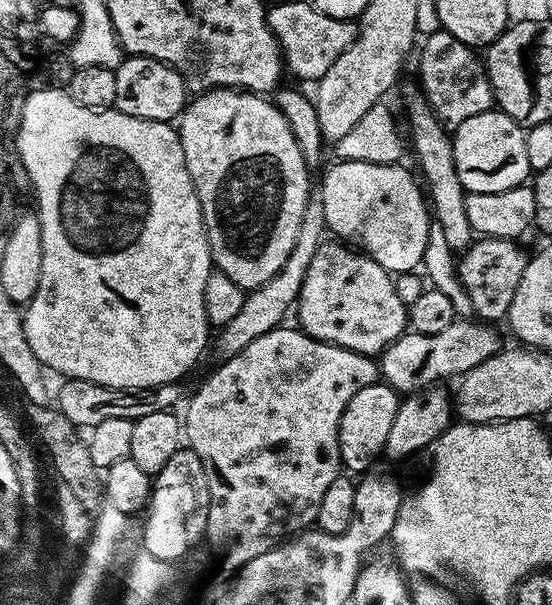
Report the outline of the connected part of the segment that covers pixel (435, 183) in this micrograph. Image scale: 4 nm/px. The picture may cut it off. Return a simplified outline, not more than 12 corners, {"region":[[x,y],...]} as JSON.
{"region":[[417,88],[406,93],[412,149],[432,215],[455,253],[470,246],[454,140]]}

